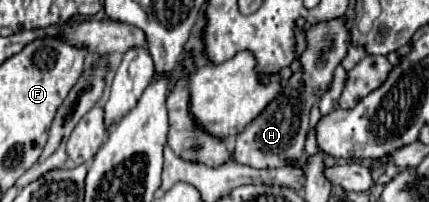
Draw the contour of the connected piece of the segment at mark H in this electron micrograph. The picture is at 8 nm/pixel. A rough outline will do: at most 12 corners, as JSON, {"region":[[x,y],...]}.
{"region":[[344,18],[308,28],[302,72],[236,136],[238,164],[304,156],[310,108],[346,56]]}

